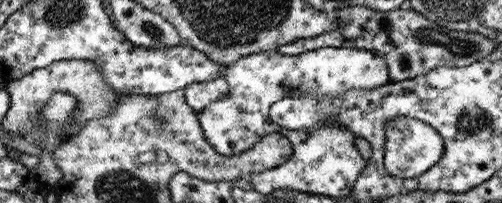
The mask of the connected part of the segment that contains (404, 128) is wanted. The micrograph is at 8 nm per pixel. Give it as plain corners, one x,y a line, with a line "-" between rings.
396,115
384,126
384,170
392,176
409,179
427,171
443,151
441,136
430,126
413,118

